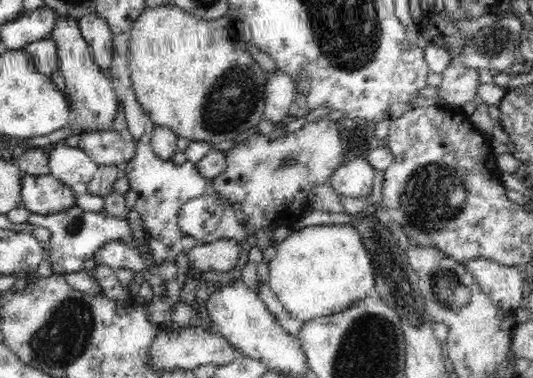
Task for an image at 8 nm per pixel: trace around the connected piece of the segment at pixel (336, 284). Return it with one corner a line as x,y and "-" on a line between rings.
315,225
295,230
276,245
276,254
268,263
271,290
277,293
285,309
301,322
341,312
374,294
375,265
368,247
361,239
361,233
351,225

